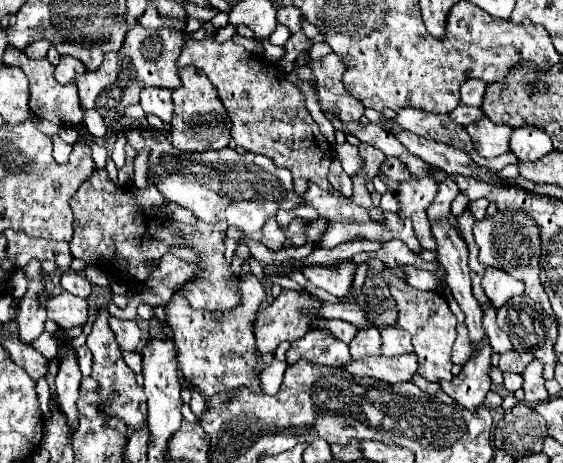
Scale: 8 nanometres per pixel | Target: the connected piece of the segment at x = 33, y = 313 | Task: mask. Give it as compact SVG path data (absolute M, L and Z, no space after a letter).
M31 260L27 266L23 266L23 272L27 276L27 292L21 298L21 312L19 312L19 336L25 344L31 344L45 326L47 312L45 304L39 302L39 294L45 292L45 282L41 280L43 268L39 260Z

